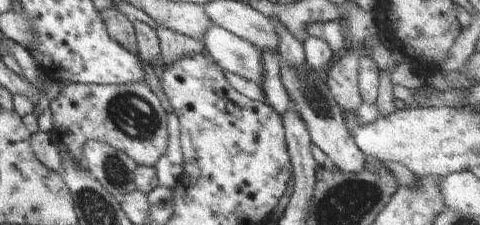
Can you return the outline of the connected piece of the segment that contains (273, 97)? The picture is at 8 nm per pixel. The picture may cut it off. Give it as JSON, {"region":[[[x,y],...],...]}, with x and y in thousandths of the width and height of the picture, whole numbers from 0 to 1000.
{"region":[[[544,231],[544,258],[550,284],[548,409],[558,458],[588,516],[602,489],[606,449],[585,364],[585,244],[579,231]]]}

